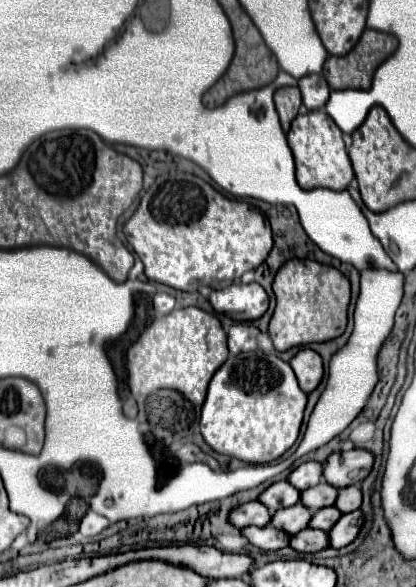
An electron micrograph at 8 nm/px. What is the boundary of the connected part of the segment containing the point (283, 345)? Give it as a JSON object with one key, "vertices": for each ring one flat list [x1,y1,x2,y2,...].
{"vertices":[[291,258,277,270,273,294,275,312,269,322,269,334,279,352,311,342,327,342,345,332,351,290,349,280,337,268,323,266,315,260]]}

